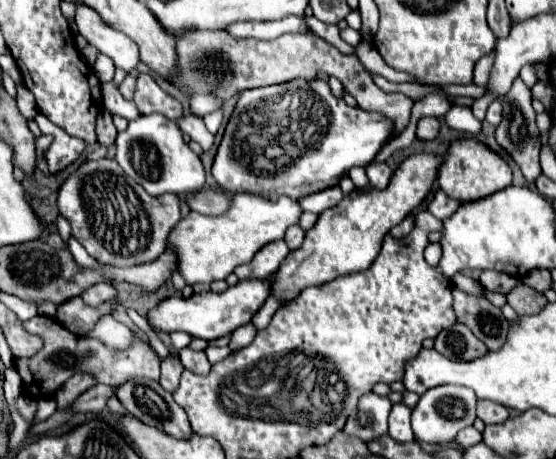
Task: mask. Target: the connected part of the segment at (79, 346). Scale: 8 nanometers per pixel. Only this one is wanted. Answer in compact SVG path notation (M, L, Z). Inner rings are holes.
M34 316L32 320L24 322L24 328L44 340L44 348L36 356L16 360L16 370L22 376L24 390L34 398L52 396L60 388L60 384L64 384L76 372L90 372L98 378L100 384L108 386L120 386L132 376L146 376L152 380L160 378L160 356L140 336L136 336L134 344L126 350L114 350L98 338L84 338L68 332L64 326L58 324L58 320L48 316Z

